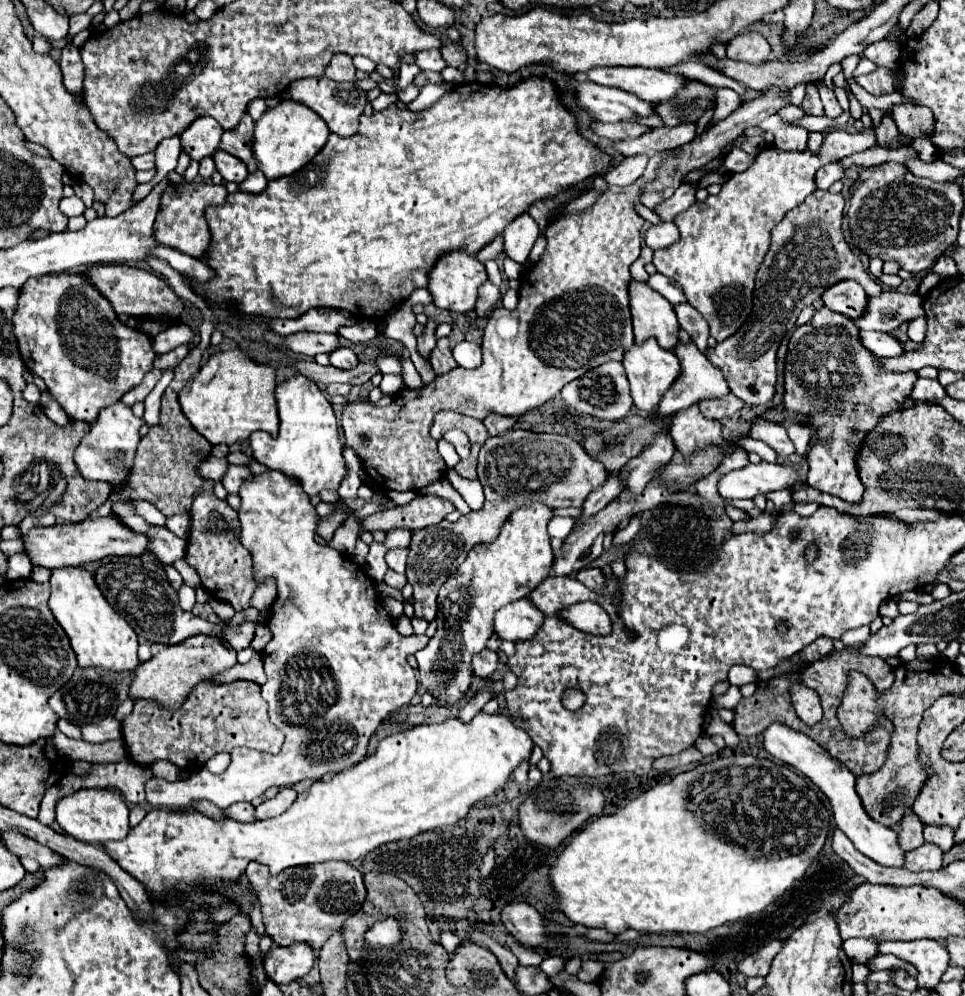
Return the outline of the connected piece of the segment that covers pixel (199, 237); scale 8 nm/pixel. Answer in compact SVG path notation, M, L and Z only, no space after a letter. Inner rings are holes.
M171 183L161 197L161 209L157 213L155 221L155 239L161 241L167 247L179 249L191 257L205 259L207 249L211 245L211 233L205 221L205 209L217 207L225 203L225 197L229 195L225 185L213 185L213 183Z

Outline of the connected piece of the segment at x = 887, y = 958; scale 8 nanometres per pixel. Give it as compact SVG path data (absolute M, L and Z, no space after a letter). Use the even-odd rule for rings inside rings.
M892 954L875 955L871 961L867 961L867 967L869 967L871 971L883 971L883 969L889 969L889 967L891 967L891 969L893 969L893 967L901 967L913 977L916 977L918 974L914 966L897 957L893 957Z

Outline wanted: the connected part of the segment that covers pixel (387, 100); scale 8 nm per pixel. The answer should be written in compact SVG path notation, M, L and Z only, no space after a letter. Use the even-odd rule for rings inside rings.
M381 92L381 94L372 101L372 107L375 111L381 111L389 107L389 105L395 104L397 100L397 94L386 94Z

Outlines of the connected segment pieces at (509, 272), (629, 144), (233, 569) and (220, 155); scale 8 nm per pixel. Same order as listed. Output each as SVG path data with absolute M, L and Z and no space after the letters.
M505 259L505 263L503 263L503 273L509 277L509 279L521 279L521 275L523 275L523 271L525 271L525 267L523 265L519 265L519 263L515 263L513 259Z
M681 123L675 127L657 127L651 129L649 133L645 133L639 139L625 139L625 141L617 141L615 147L625 155L637 155L637 153L655 153L661 149L673 149L679 145L685 145L689 141L693 141L697 135L697 123Z
M201 491L191 509L191 527L187 539L187 563L193 565L201 575L201 585L221 601L227 601L235 607L235 611L247 609L249 599L255 591L251 557L249 551L241 545L241 523L237 521L237 511L233 511L227 501L215 497L215 493Z
M217 149L217 153L213 155L213 161L215 161L217 171L223 175L225 181L231 181L231 183L237 183L237 185L241 181L245 181L245 177L247 177L247 165L241 159L237 159L237 157L233 157L233 155Z

